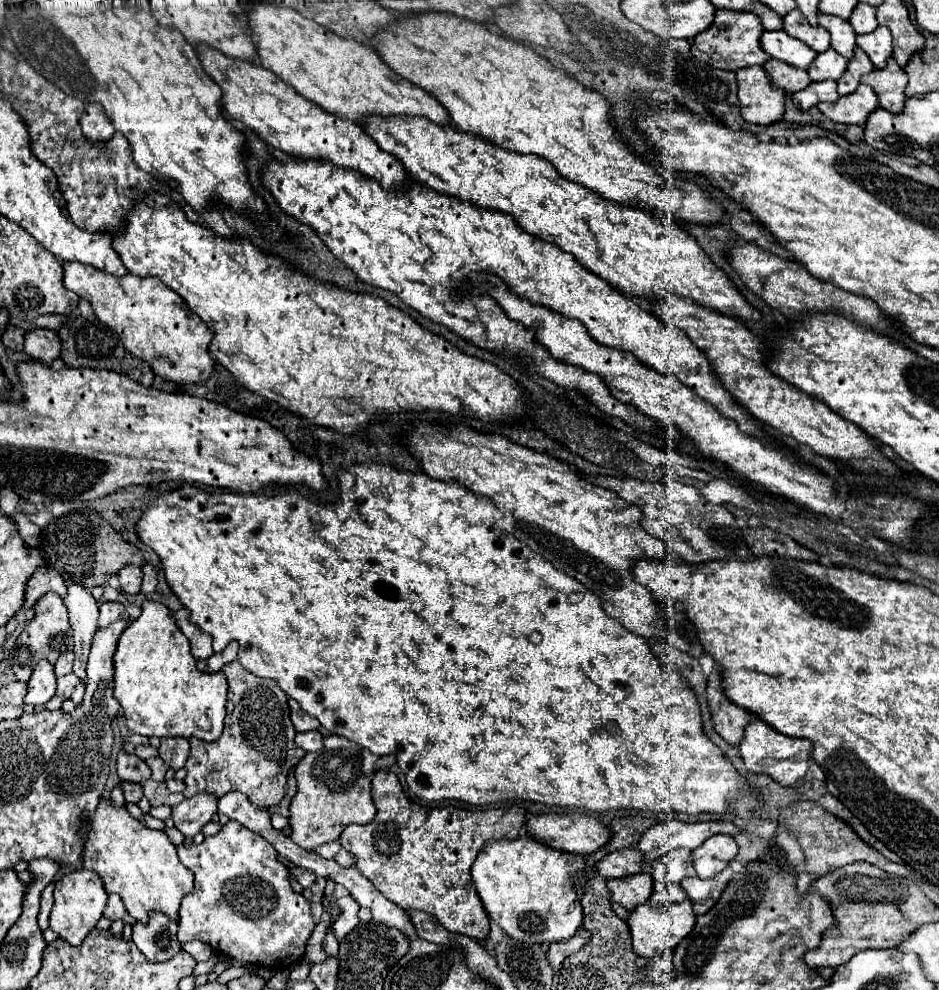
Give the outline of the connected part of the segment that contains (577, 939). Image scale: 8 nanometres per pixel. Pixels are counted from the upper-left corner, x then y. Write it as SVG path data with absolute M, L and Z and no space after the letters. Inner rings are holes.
M579 930L573 938L565 940L565 942L557 942L557 944L551 944L549 950L547 950L547 962L549 966L553 968L553 972L557 974L561 970L561 964L563 960L573 954L575 950L579 950L585 942L589 940L589 934L585 934L585 930Z

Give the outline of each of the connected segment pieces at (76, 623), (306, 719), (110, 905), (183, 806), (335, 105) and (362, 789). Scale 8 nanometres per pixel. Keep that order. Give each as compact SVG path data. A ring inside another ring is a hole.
M67 582L67 596L65 606L69 610L69 622L73 628L73 640L75 640L75 664L73 672L85 680L85 668L87 668L87 656L91 650L91 640L97 632L97 616L99 606L97 600L91 596L89 590L83 586Z
M289 698L289 706L291 706L291 722L295 724L295 730L297 732L305 732L305 730L319 730L319 722L313 718L313 716L309 716L309 714L305 714L303 710L301 710L301 706L293 700L293 698Z
M109 894L109 902L107 902L107 906L105 906L103 916L109 918L111 922L115 922L115 920L123 920L123 922L129 924L129 926L135 926L135 922L137 922L133 916L129 916L129 912L125 910L123 900L117 898L117 894Z
M203 792L203 794L197 794L197 796L185 798L181 804L173 806L171 818L175 822L175 828L185 838L193 838L211 820L215 810L217 810L217 798Z
M255 4L253 12L249 14L249 24L253 30L253 40L259 48L259 64L275 72L283 82L293 86L297 94L303 98L315 102L321 106L325 112L335 114L339 118L345 118L355 124L365 124L365 118L369 116L423 116L437 126L451 126L449 112L425 90L421 90L415 84L409 84L409 80L399 78L399 74L393 74L393 70L381 60L381 56L367 48L361 46L353 40L343 40L335 36L333 32L313 24L311 20L303 18L301 14L289 10L289 8L277 8L271 4Z
M335 734L327 736L323 744L325 748L321 752L305 754L297 764L297 794L289 806L291 840L307 852L337 840L349 824L369 824L375 816L375 806L369 796L371 778L361 770L361 746Z

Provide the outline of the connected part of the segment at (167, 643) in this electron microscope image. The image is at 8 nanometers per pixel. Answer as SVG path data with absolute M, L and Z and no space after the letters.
M145 600L141 616L121 634L115 652L115 698L119 700L127 728L143 736L195 736L215 740L221 736L227 704L227 680L223 672L199 672L187 638L177 628L173 614L161 602Z

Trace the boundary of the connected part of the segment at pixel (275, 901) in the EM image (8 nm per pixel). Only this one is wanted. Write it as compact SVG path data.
M227 822L215 836L207 836L199 846L179 846L177 850L179 860L195 874L195 890L181 902L179 942L203 940L215 952L221 952L241 964L289 968L301 960L305 944L315 928L311 904L303 894L293 892L287 866L265 838L247 830L239 822Z

